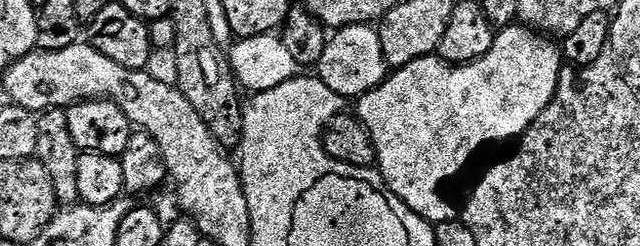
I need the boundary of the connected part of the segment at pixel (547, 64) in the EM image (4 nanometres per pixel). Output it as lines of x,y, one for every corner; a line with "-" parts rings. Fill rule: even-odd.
513,23
508,28
502,28
500,32
493,38
493,46
491,51
487,51
487,55
483,55
477,61
471,61
468,65
451,65
447,61
441,60
436,55
428,57
420,57
411,63
407,63
402,69
392,70
386,76
385,80
375,89
361,94
356,102
355,108
356,120
364,125
370,134
372,144
375,148
375,162
381,168
380,176
383,178
384,184
390,193
394,193
396,197
400,197
402,201
409,204
410,209
414,209
425,221
436,223
439,221
448,221
454,216
453,209
447,202
441,201
441,188
452,179
456,173
461,173
465,169
465,164
480,151
484,145
489,145
492,141
505,141
508,137
512,139
520,138
521,134
529,128
529,124
533,122
543,110
553,102
553,97
557,94
557,84
561,78
561,70
563,68
563,53
560,48
557,49
552,45
548,36
542,35
540,32
534,31
524,24

